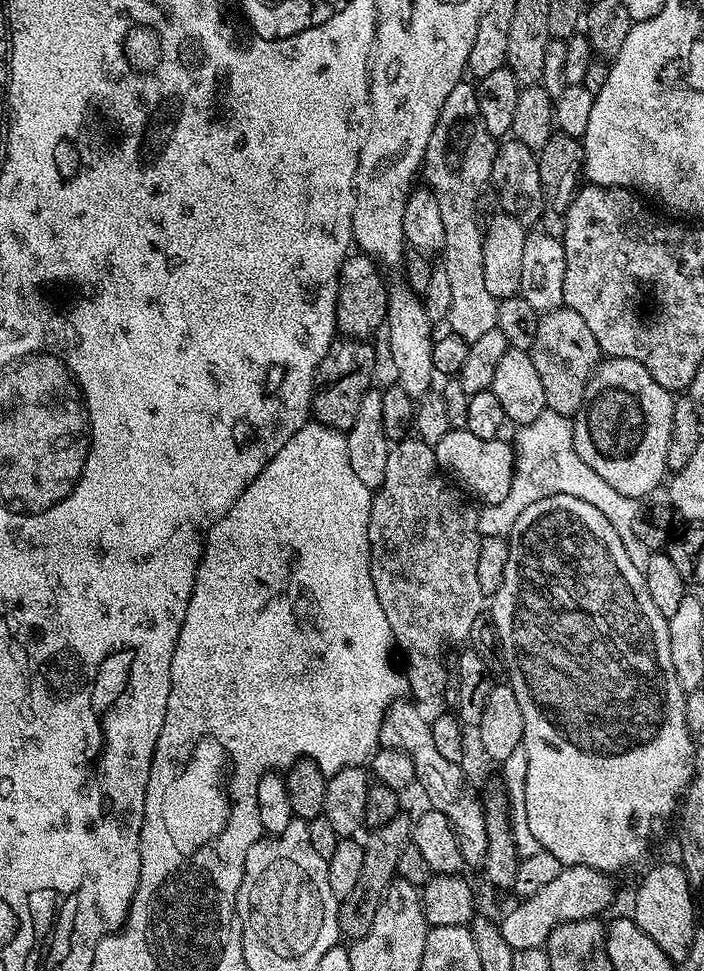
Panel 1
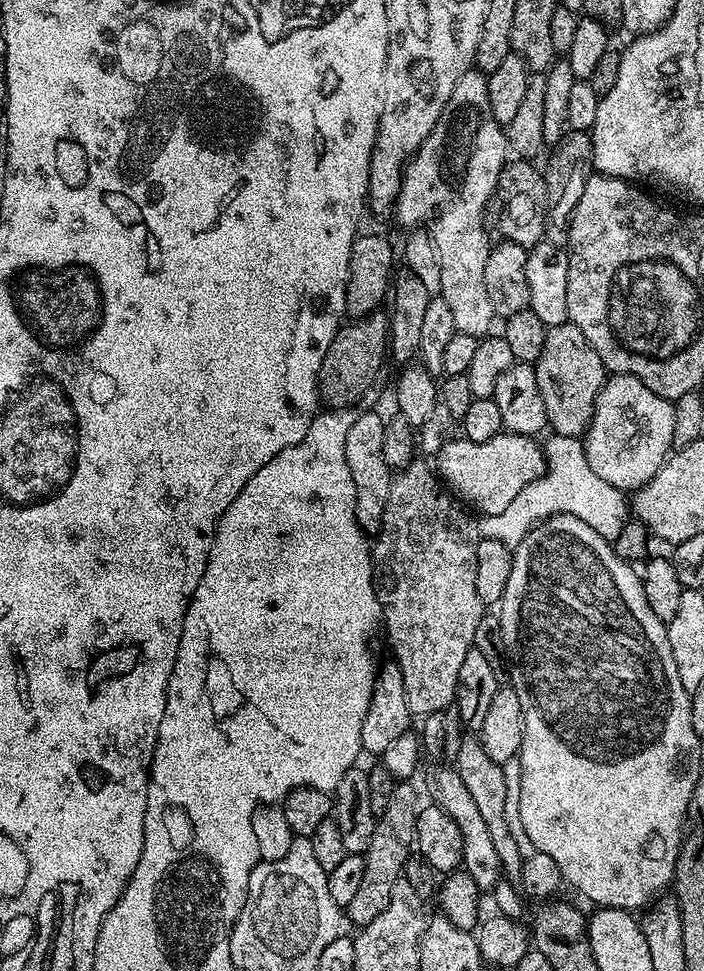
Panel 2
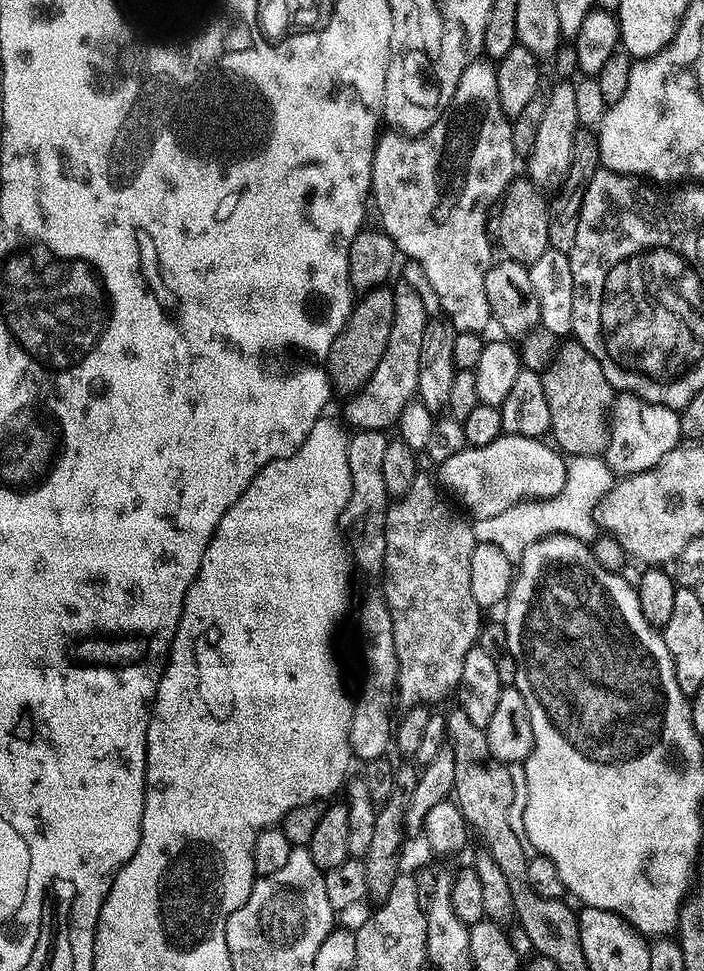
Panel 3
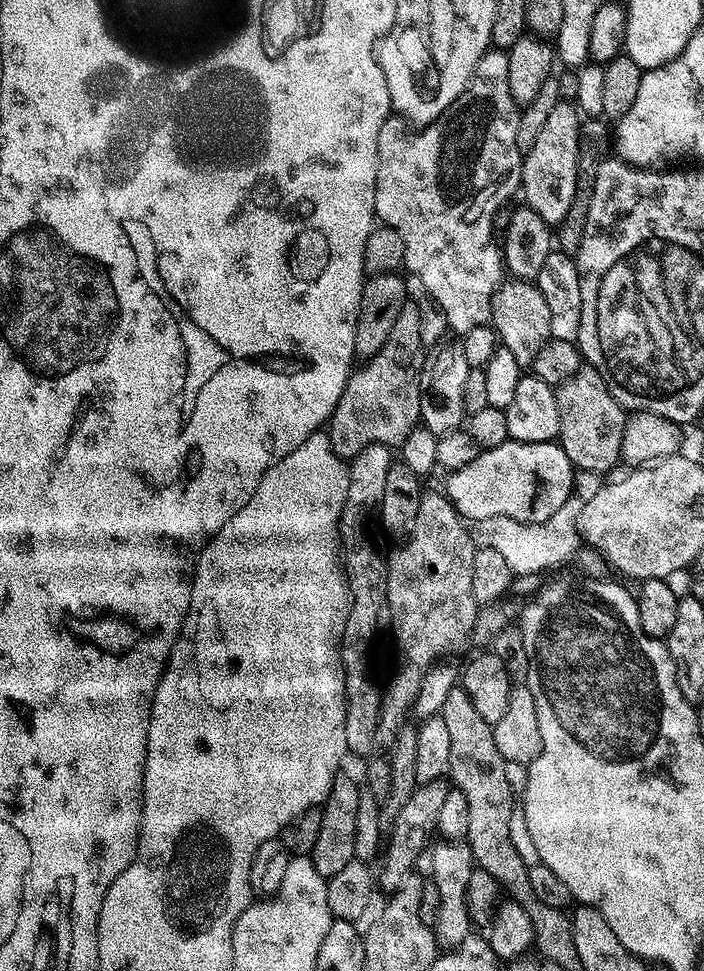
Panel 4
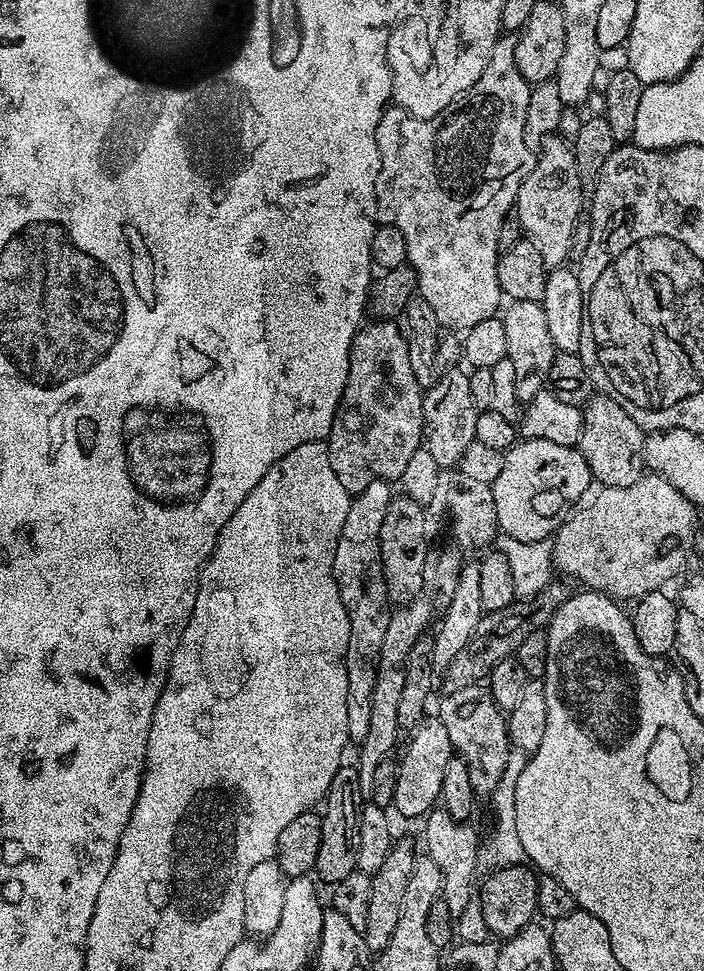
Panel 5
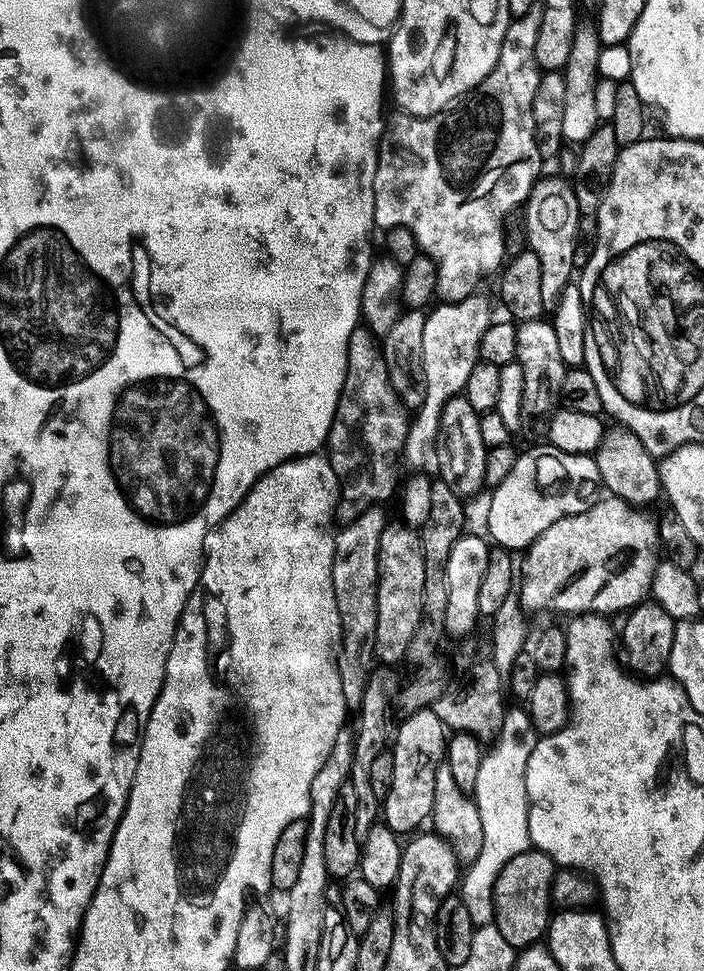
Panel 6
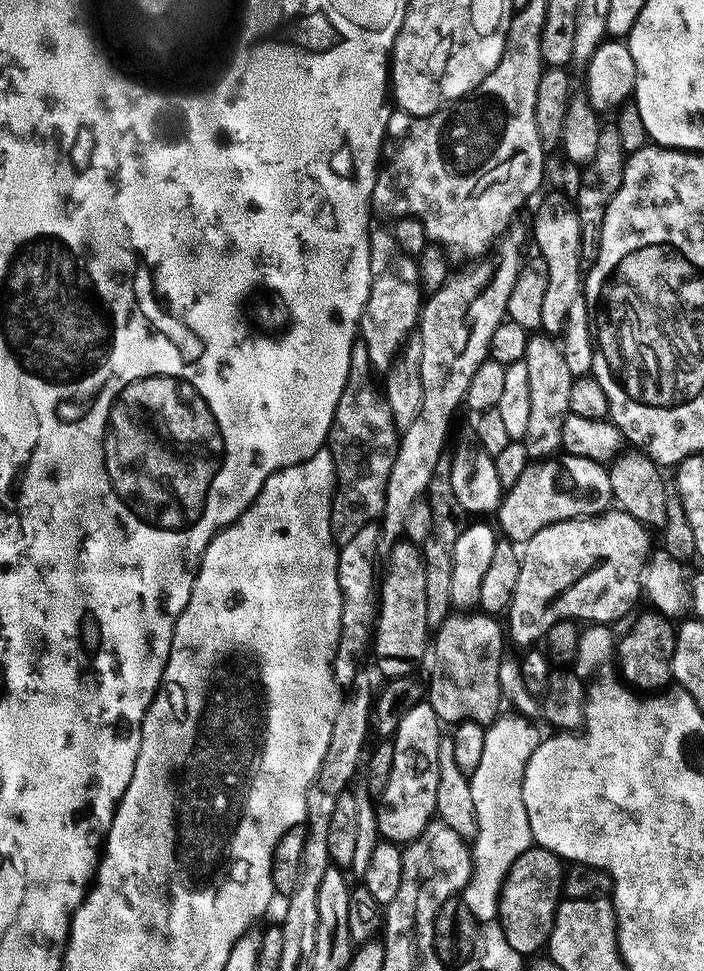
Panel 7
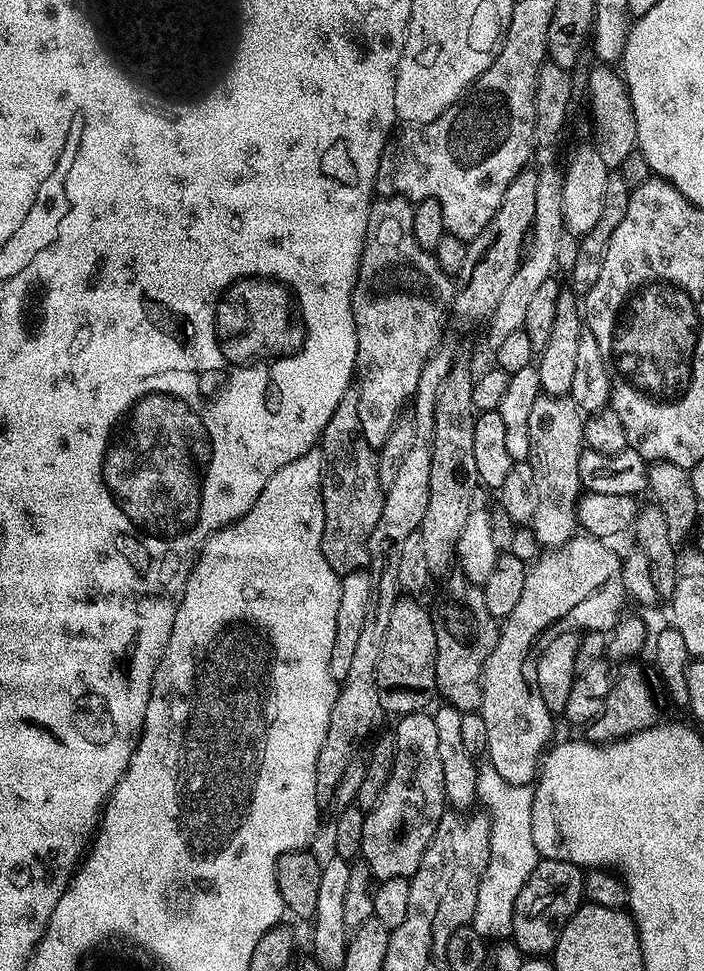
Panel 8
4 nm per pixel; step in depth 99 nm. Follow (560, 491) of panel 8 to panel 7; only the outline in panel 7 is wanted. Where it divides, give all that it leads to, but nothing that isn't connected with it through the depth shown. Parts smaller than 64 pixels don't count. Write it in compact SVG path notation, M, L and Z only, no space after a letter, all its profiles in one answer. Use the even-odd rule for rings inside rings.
M546 334L529 335L523 360L526 362L526 371L530 378L530 422L522 443L528 447L529 457L540 462L545 458L555 457L555 452L561 451L562 428L564 417L569 415L570 386L574 377L566 366L561 347Z

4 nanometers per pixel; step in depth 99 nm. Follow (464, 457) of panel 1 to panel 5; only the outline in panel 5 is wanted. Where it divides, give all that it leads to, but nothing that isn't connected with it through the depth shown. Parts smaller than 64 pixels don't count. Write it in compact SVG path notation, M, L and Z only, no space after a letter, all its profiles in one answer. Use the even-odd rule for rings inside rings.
M521 439L504 453L502 470L491 484L499 531L522 542L548 540L560 527L565 513L579 505L584 495L589 495L588 487L593 484L592 471L586 466L579 447Z

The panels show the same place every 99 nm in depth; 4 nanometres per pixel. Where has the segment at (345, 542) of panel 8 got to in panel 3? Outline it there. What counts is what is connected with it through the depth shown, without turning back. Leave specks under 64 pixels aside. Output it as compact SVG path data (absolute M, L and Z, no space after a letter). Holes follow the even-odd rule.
M403 282L392 288L394 294L394 322L390 326L390 338L386 341L386 350L378 366L374 366L374 374L358 391L347 397L348 405L344 408L343 419L352 430L388 430L400 419L406 405L413 403L417 395L418 366L422 355L422 338L430 321L430 313L422 306L422 298L414 290L414 286Z

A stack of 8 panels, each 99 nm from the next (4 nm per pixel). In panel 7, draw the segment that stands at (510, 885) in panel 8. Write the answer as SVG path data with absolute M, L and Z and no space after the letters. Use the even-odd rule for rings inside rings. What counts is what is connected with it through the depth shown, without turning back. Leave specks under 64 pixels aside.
M507 714L497 716L485 727L484 733L486 746L482 746L482 758L470 773L476 835L471 845L472 877L462 893L463 902L477 922L497 919L496 911L506 874L522 853L533 847L530 818L526 818L526 802L522 802L522 782L530 754L534 754L542 739L542 733L526 717Z

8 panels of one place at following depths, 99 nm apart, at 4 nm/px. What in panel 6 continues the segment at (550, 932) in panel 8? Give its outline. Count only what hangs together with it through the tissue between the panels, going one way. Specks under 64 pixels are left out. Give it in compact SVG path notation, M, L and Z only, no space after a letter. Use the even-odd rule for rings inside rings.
M529 850L510 858L494 882L492 919L503 938L515 950L539 945L545 939L548 922L554 915L552 883L558 865L545 852Z

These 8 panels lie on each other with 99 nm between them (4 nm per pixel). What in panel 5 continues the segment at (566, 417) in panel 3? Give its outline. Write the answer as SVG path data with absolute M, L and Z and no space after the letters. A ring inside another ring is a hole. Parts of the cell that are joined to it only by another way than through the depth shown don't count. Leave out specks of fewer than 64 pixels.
M603 394L593 395L592 399L583 405L582 411L584 425L578 447L582 458L586 458L586 466L590 466L593 481L606 488L634 486L634 482L638 482L646 472L644 466L645 429L640 428L638 422L634 422L634 418L630 418L630 414L626 414L626 410L622 410L622 406L618 406L618 402L614 402L609 396Z

